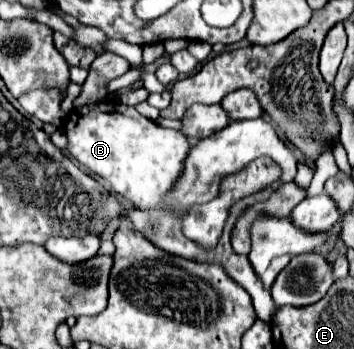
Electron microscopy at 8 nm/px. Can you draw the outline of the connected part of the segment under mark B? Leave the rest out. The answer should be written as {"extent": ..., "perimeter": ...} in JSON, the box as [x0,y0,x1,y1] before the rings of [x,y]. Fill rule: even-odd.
{"extent":[66,103,192,209],"perimeter":[[[96,103],[90,109],[74,109],[66,117],[68,153],[88,169],[102,177],[110,189],[140,209],[164,209],[168,191],[184,173],[184,159],[192,147],[186,135],[174,129],[164,129],[158,123],[140,115],[134,107],[112,103]]]}

